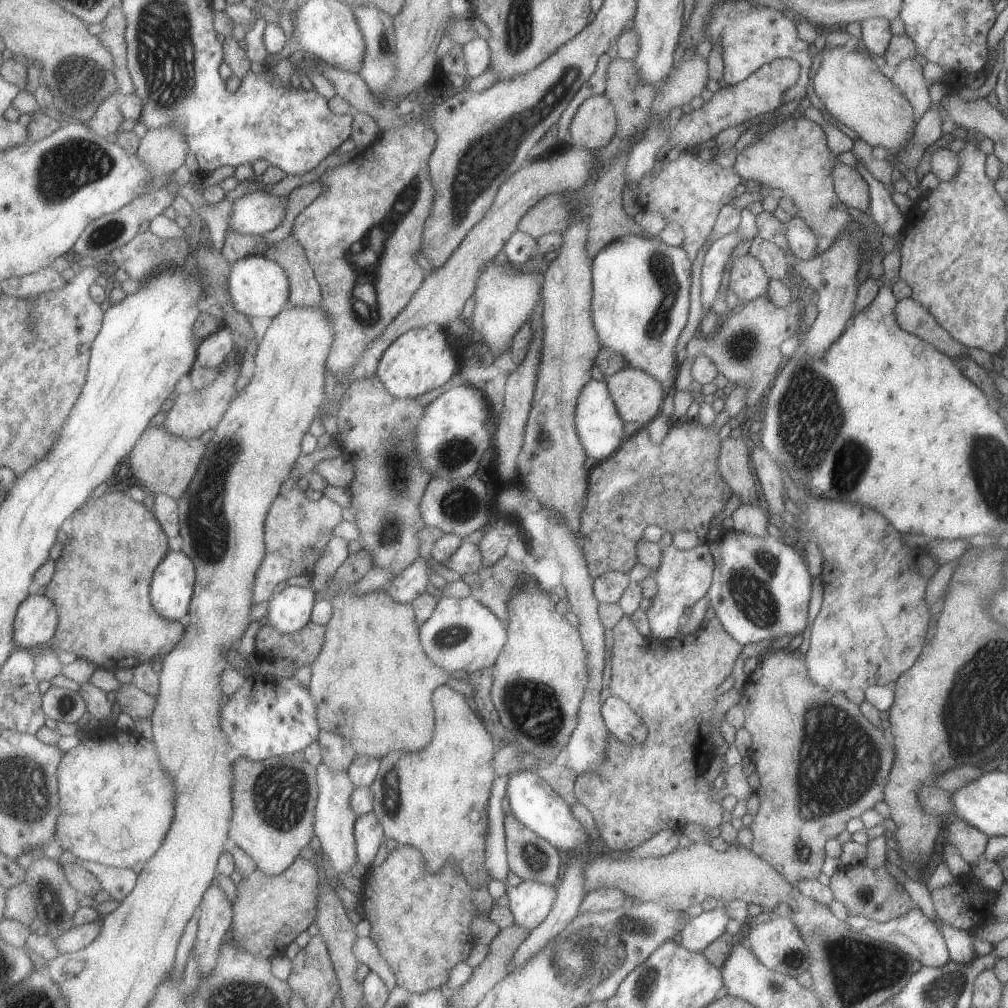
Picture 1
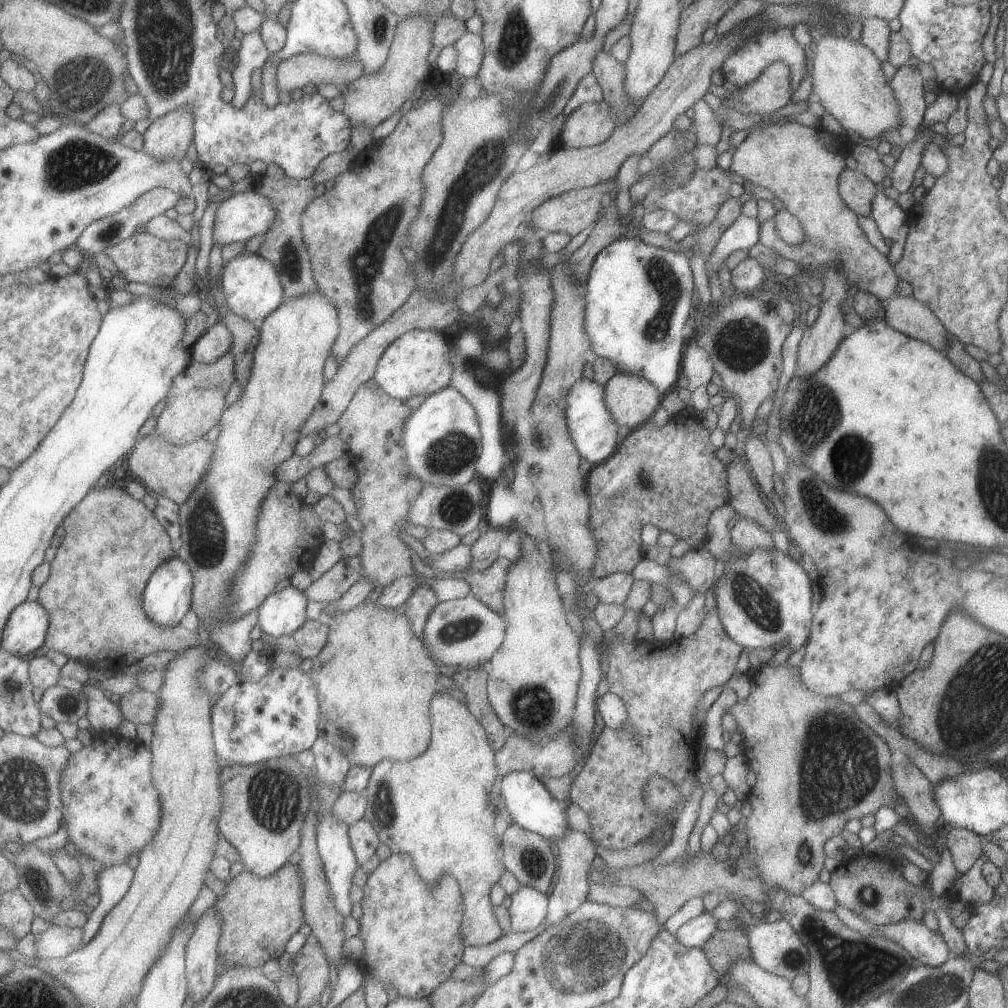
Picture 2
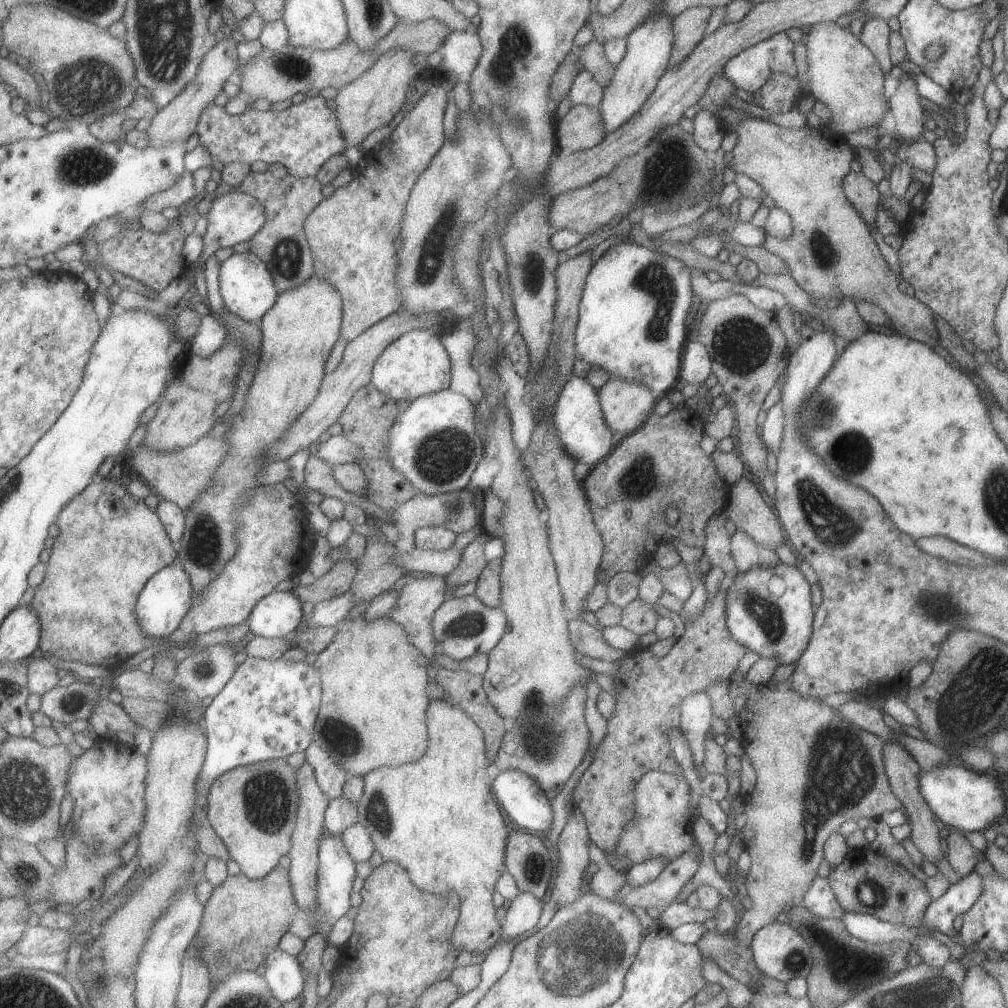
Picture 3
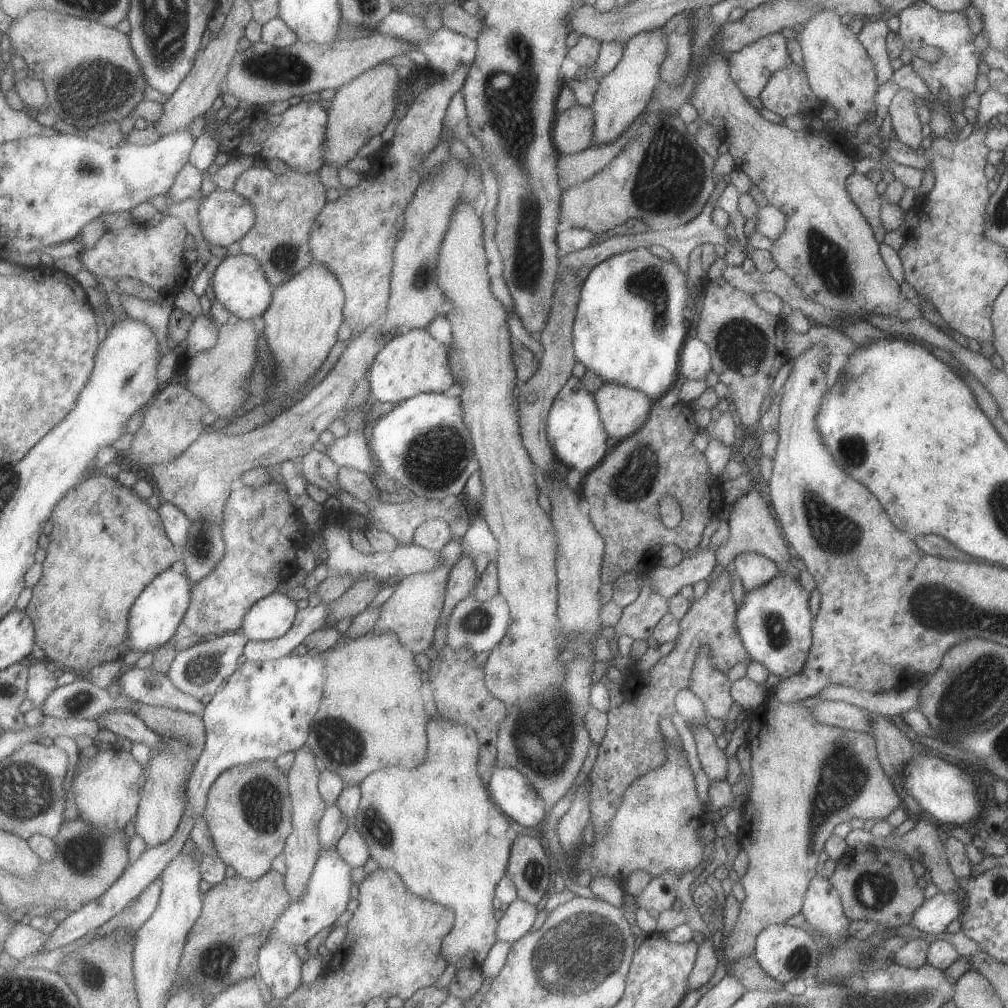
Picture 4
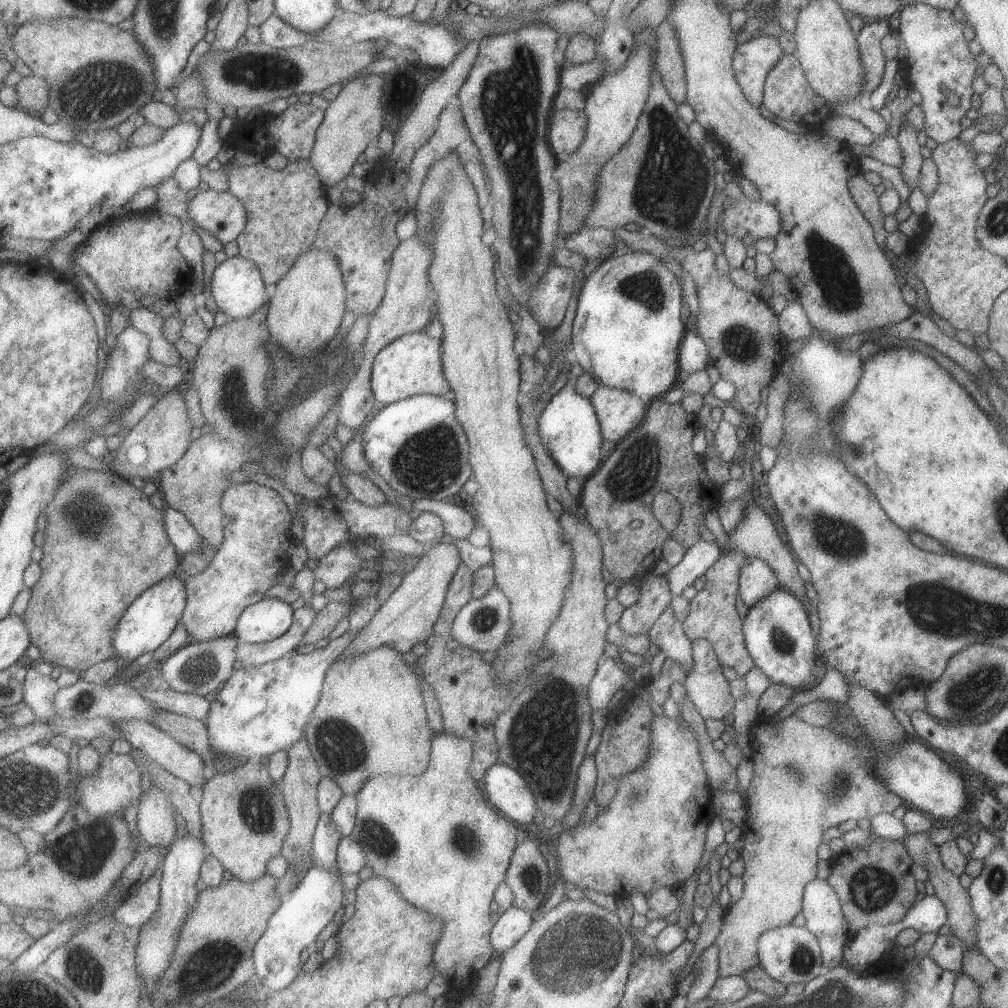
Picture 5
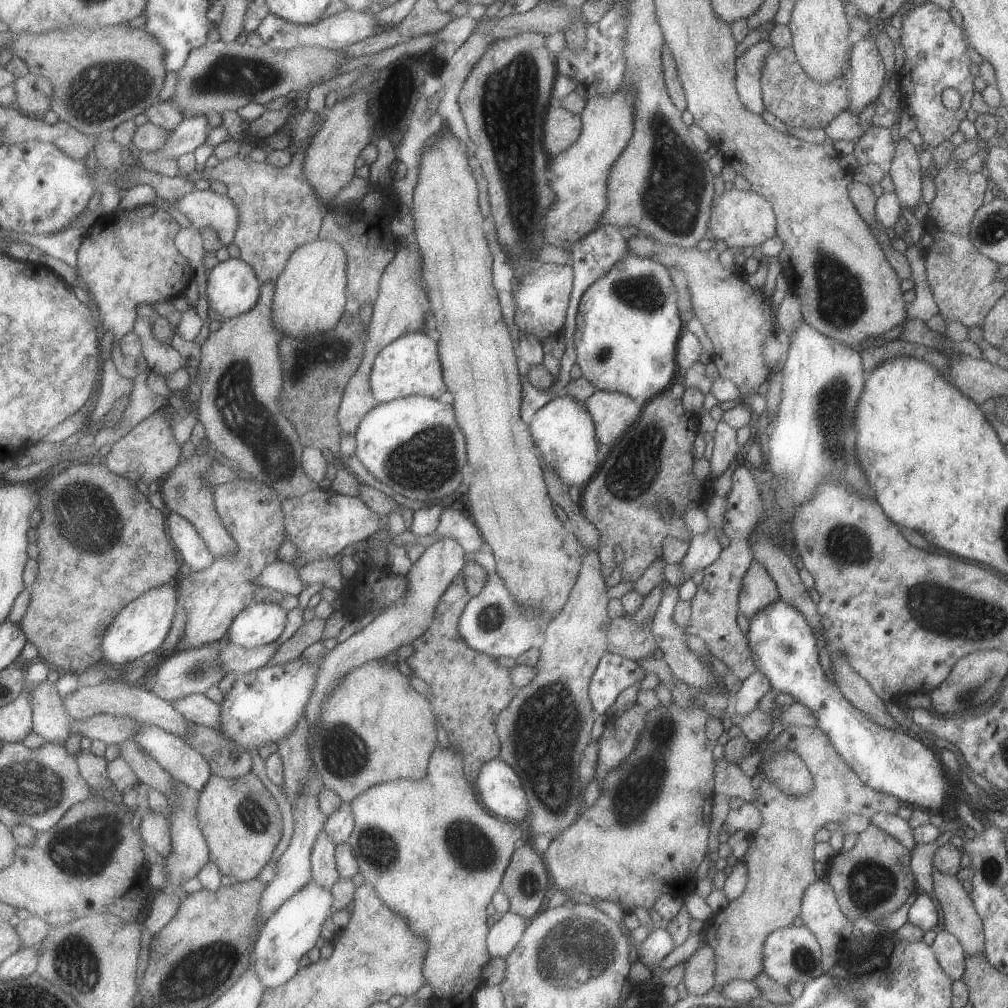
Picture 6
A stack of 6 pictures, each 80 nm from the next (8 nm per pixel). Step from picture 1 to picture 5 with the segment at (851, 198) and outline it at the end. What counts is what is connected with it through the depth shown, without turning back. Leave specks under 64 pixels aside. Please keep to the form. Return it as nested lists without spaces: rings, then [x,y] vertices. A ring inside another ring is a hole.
[[[855,173],[849,178],[847,186],[857,208],[871,225],[876,243],[881,248],[886,247],[884,244],[886,232],[882,223],[883,214],[878,203],[878,196],[873,189],[874,185],[869,184],[861,173]]]

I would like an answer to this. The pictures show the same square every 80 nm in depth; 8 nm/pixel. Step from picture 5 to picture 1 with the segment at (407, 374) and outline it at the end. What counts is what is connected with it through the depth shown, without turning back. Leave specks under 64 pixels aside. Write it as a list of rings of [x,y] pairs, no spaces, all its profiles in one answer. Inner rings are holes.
[[[433,327],[411,329],[397,338],[385,351],[377,373],[391,394],[415,399],[431,390],[437,390],[439,386],[456,377],[459,362],[453,348],[449,346],[447,334],[443,334],[443,331]]]

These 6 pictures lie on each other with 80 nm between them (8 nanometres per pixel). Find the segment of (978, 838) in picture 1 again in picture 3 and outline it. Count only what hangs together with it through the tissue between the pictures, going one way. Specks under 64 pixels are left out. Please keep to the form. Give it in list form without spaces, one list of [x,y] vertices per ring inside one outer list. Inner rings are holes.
[[[959,829],[951,830],[946,838],[948,850],[945,858],[959,878],[973,871],[978,861],[978,850],[970,842]]]

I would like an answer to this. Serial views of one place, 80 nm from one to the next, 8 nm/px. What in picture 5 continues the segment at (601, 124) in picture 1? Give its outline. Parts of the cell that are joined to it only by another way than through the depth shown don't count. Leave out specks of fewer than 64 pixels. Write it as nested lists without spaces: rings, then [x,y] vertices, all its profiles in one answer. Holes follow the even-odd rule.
[[[553,109],[549,120],[549,146],[556,153],[557,160],[564,162],[576,151],[586,133],[584,110]]]

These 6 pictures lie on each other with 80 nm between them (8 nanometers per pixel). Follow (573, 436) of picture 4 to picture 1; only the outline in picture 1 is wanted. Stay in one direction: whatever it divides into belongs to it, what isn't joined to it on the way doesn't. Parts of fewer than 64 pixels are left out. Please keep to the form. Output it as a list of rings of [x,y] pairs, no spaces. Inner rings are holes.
[[[589,379],[583,385],[576,400],[574,423],[586,455],[593,458],[595,463],[613,454],[621,446],[623,440],[627,438],[623,431],[624,422],[620,419],[611,400],[606,381]]]

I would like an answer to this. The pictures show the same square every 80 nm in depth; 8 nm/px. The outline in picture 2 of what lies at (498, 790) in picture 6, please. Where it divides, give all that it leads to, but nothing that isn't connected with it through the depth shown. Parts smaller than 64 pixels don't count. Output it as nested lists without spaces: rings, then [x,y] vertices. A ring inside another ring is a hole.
[[[513,771],[499,781],[508,814],[515,823],[553,842],[564,838],[569,828],[565,815],[566,804],[550,795],[537,776],[532,772]]]

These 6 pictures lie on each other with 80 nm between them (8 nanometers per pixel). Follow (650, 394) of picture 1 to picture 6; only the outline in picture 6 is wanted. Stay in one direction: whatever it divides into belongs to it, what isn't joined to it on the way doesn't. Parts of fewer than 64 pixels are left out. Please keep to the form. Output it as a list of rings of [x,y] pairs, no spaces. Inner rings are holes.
[[[603,389],[596,390],[583,404],[593,420],[596,439],[609,446],[628,428],[633,427],[642,413],[638,400]]]

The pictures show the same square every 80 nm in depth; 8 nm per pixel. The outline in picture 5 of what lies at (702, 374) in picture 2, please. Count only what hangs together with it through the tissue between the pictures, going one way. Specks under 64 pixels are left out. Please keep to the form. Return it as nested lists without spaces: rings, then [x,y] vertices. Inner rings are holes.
[[[688,327],[678,348],[678,370],[681,376],[703,370],[709,364],[706,344],[695,330]]]

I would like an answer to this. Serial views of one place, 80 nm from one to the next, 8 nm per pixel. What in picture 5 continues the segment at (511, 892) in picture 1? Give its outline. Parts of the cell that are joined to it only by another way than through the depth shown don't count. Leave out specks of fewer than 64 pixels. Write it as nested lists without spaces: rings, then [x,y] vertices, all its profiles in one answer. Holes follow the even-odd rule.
[[[511,905],[504,911],[492,930],[494,950],[503,954],[509,950],[532,926],[531,912]]]

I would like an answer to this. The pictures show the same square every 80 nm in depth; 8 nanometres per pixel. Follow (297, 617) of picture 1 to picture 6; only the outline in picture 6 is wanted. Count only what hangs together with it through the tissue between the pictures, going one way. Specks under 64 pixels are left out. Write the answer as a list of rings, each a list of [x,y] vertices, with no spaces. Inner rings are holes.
[[[255,602],[237,616],[226,641],[250,649],[274,643],[287,628],[287,611],[280,603]]]

